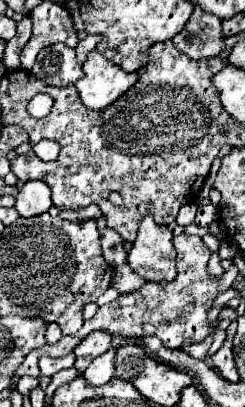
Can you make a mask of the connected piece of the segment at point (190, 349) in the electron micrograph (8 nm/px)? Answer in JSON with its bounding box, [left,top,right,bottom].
[183,333,213,359]

